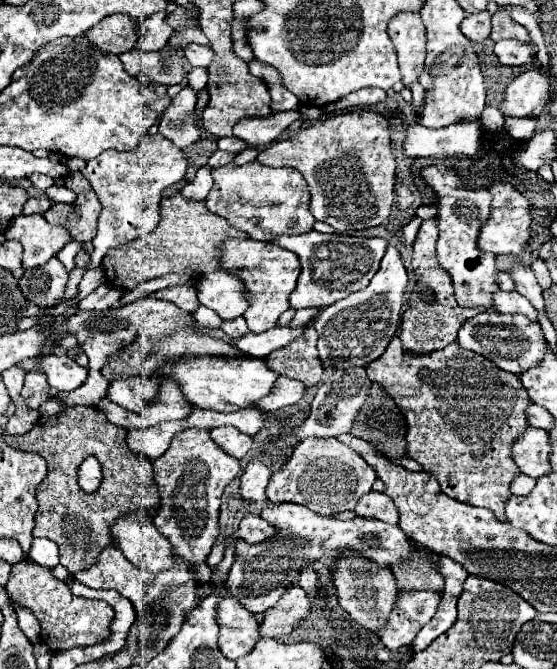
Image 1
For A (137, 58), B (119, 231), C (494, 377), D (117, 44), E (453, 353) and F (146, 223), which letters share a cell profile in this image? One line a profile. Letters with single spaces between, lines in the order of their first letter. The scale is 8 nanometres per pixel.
A
B F
C E
D

